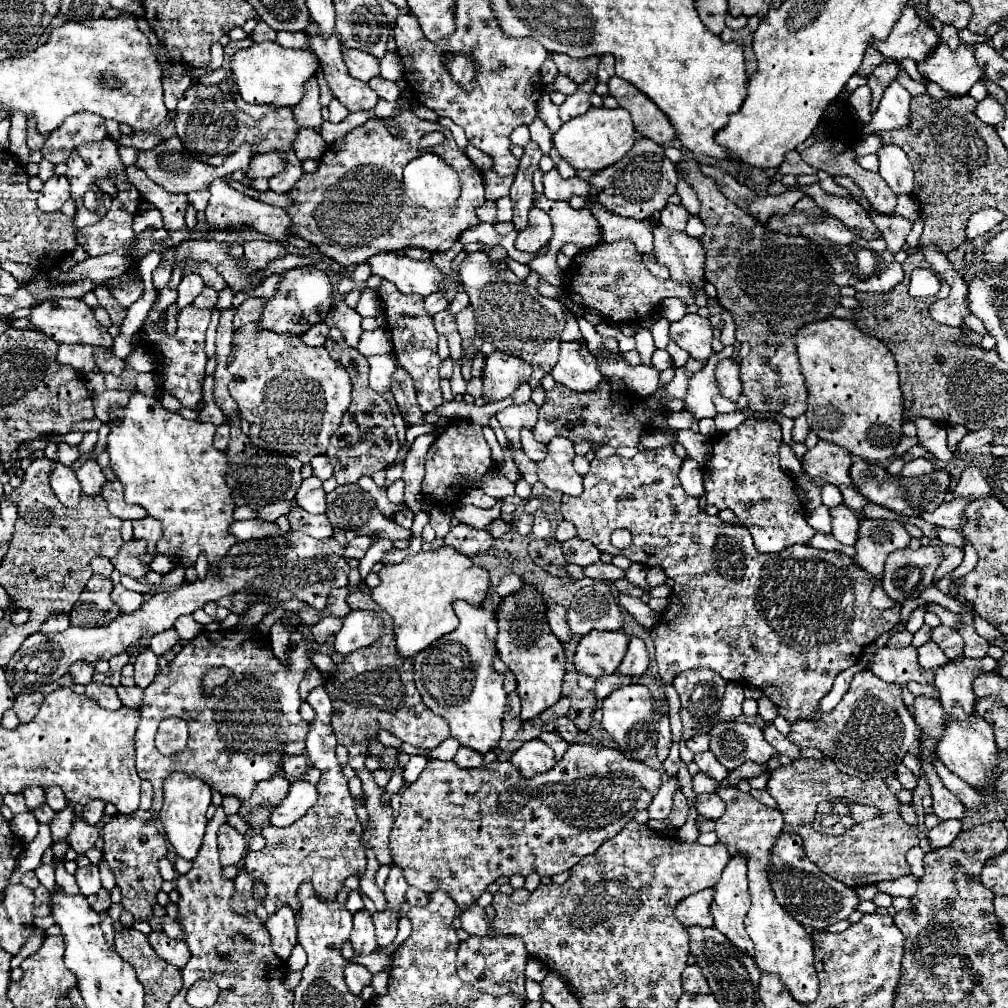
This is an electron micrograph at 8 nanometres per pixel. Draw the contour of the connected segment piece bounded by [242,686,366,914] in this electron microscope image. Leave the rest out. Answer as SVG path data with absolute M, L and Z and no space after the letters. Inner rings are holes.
M324 686L314 688L306 702L316 712L316 718L310 722L306 752L312 766L316 766L322 772L318 782L318 792L324 796L320 796L320 800L292 826L286 828L272 826L272 830L262 830L262 836L266 838L266 848L260 852L248 852L246 860L242 862L242 868L248 870L254 880L262 880L268 886L266 894L268 914L272 914L284 902L290 904L294 910L298 910L300 906L296 906L296 890L304 880L310 880L314 884L314 892L322 900L334 900L338 890L342 888L342 882L354 872L362 874L366 868L366 854L364 854L366 848L360 842L362 826L354 812L354 800L348 792L348 780L342 774L342 766L338 764L334 754L336 736L330 726L332 702ZM310 854L316 860L310 860Z

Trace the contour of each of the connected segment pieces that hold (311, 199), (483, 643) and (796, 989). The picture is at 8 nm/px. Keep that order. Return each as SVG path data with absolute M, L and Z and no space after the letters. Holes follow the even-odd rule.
M402 96L398 104L400 104L398 116L368 120L366 124L348 132L342 140L328 144L326 152L320 158L318 170L314 174L302 174L302 178L288 192L294 198L294 206L286 208L286 212L292 216L292 234L318 246L322 254L326 254L328 258L336 260L342 266L356 266L378 252L398 252L410 246L424 248L428 252L446 252L452 248L454 242L458 242L464 230L478 226L478 216L474 210L486 202L482 170L466 156L464 150L456 146L452 134L446 128L440 128L436 122L426 122L414 116L410 98ZM388 126L398 126L400 136L396 138L388 130ZM434 130L442 130L446 140L422 154L418 149L419 141Z
M456 600L454 612L460 618L460 626L414 656L414 682L424 704L448 720L450 734L458 738L462 746L484 754L494 750L500 740L506 706L506 692L502 688L504 674L492 668L498 656L498 628L492 610L474 608L464 600Z
M718 788L716 794L724 800L726 812L714 822L714 832L718 834L720 842L730 846L730 856L740 854L748 860L752 906L746 914L744 924L750 940L754 942L754 960L760 970L776 972L798 1002L812 1002L818 996L818 978L812 962L810 934L804 926L800 926L800 922L792 918L792 914L782 910L782 906L776 902L776 896L772 894L768 878L772 846L776 844L776 838L780 838L784 826L782 814L780 810L760 810L760 804L750 794L744 794L738 788Z

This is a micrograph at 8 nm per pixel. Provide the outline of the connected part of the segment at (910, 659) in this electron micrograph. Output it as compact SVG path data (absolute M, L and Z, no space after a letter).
M906 646L906 648L880 648L874 654L874 664L870 668L878 678L884 678L886 682L906 684L910 680L928 684L934 682L934 668L924 668L918 662L918 648Z

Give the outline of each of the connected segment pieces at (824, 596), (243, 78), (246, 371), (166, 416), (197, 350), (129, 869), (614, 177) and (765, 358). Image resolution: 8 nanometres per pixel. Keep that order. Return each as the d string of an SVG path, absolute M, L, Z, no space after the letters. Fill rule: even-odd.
M670 446L654 448L654 450L642 450L634 458L620 458L616 454L608 456L608 458L594 458L592 464L590 464L590 472L584 476L584 492L582 492L582 496L578 496L578 498L562 496L562 504L560 504L562 516L564 516L564 520L568 520L568 522L572 522L576 526L578 538L590 540L600 552L608 552L608 554L614 554L614 556L616 554L624 554L632 562L640 562L640 564L646 564L646 566L660 566L660 568L664 568L666 576L670 576L674 580L674 588L672 588L674 596L670 596L668 610L662 614L662 620L656 624L654 634L652 634L652 640L654 640L654 646L656 646L656 664L658 664L660 678L664 682L672 682L674 676L678 672L684 672L684 670L708 668L708 670L720 674L726 682L736 682L736 684L748 682L748 684L760 688L762 694L768 696L778 706L778 714L782 714L790 724L796 722L796 720L810 720L814 710L818 708L820 698L824 698L830 692L830 688L834 684L834 678L842 670L846 670L852 664L856 664L856 660L860 658L860 654L864 652L866 646L870 646L884 632L890 632L900 622L900 608L902 608L902 604L896 602L892 608L886 608L886 610L874 608L870 604L870 594L872 594L872 590L876 586L876 580L872 578L872 574L868 574L860 566L852 564L850 556L846 556L842 552L826 552L826 550L816 550L816 548L808 546L808 544L796 544L796 546L784 548L778 554L760 554L754 548L752 536L748 534L748 530L740 522L726 524L718 516L708 516L706 512L702 512L698 508L698 498L688 496L682 490L682 486L680 486L680 480L678 480L680 464L682 464L682 458ZM618 528L626 528L632 534L632 546L628 546L624 550L618 550L618 548L612 546L610 536Z
M278 42L252 44L250 48L238 50L232 58L232 74L236 88L248 104L274 104L274 106L296 106L302 100L304 82L316 72L318 58L312 50L284 48Z
M252 322L234 332L234 360L228 364L228 370L234 376L228 390L240 408L240 416L252 426L252 444L266 450L292 454L302 464L308 464L312 456L326 454L330 436L336 432L350 406L352 382L344 366L334 362L324 346L310 348L294 334L276 334L262 328L260 322Z
M138 390L132 392L132 396L130 396L130 400L128 400L126 406L112 406L112 408L110 408L110 422L108 422L108 426L110 426L110 434L108 434L108 448L106 448L106 450L108 450L108 454L110 454L110 468L116 472L118 480L124 484L124 500L130 502L130 504L140 504L140 506L144 506L146 512L148 512L148 516L152 516L152 518L156 518L156 520L162 522L164 536L162 536L162 540L158 540L158 552L164 554L164 556L168 556L174 564L180 564L182 568L188 568L190 564L194 564L196 558L198 558L198 554L204 552L204 554L208 556L210 566L214 568L214 566L220 562L220 558L228 552L228 548L230 548L232 544L236 544L236 538L232 538L232 534L230 534L230 530L228 530L228 526L232 524L232 512L234 512L234 508L236 508L236 504L234 504L234 500L232 500L232 496L230 496L230 490L228 490L228 486L226 486L226 482L224 482L224 474L226 474L224 470L228 468L228 460L226 460L226 454L224 454L224 452L216 450L216 448L212 446L212 436L214 436L214 432L216 432L216 426L214 426L214 424L208 424L208 422L186 420L186 418L182 418L180 414L168 412L158 398L146 396L146 394L138 392Z
M190 304L183 308L177 316L177 330L174 336L166 334L166 326L162 320L154 324L142 324L140 332L146 334L144 346L152 350L150 354L156 360L156 372L154 378L158 382L158 394L170 394L182 402L182 406L196 410L202 406L202 382L204 382L204 368L206 368L206 354L204 354L204 340L206 340L206 328L210 324L210 310L200 310Z
M136 810L128 816L118 814L112 822L102 828L104 838L104 860L108 862L116 884L122 890L122 906L126 914L120 916L120 922L130 928L134 920L148 920L152 916L152 906L156 904L156 894L160 890L162 878L158 872L158 860L166 856L166 840L158 830L154 812Z
M640 138L632 146L632 150L626 154L626 158L596 172L590 178L590 194L606 210L610 210L614 214L628 216L634 220L646 220L666 206L668 198L676 190L676 180L678 180L676 168L666 158L664 148L648 138Z
M684 152L684 162L686 166L682 168L682 172L686 174L690 186L696 190L702 204L698 216L706 226L704 236L700 236L700 244L706 250L706 282L716 286L716 298L720 306L734 316L736 340L750 344L750 354L740 362L742 392L748 396L750 408L756 412L780 412L786 418L796 418L806 412L808 392L804 386L804 376L800 372L794 336L800 326L816 320L826 320L832 316L836 306L840 306L840 288L832 280L834 268L818 252L818 246L814 246L812 240L804 236L770 232L768 228L756 224L756 220L750 214L742 212L734 202L728 202L728 198L720 194L716 182L700 172L700 166L690 152Z

